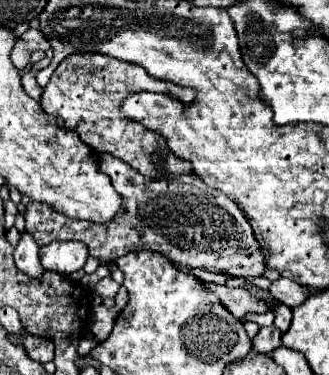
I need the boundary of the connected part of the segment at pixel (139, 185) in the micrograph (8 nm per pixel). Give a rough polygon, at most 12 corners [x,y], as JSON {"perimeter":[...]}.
{"perimeter":[[93,152],[125,210],[107,224],[29,202],[39,246],[79,240],[99,262],[153,250],[255,278],[241,208],[197,174],[151,180]]}

